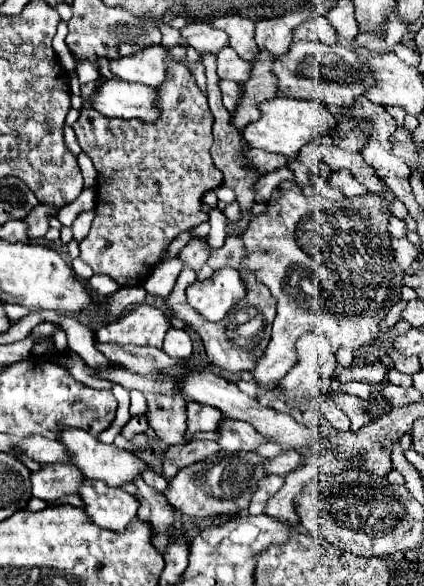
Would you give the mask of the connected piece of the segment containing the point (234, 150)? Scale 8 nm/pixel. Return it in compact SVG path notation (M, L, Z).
M203 54L201 60L203 60L203 64L205 64L205 74L207 74L209 108L211 108L211 114L215 116L215 124L213 124L213 136L215 136L215 142L213 142L213 146L211 146L211 156L213 156L215 166L217 166L217 168L223 172L223 176L225 176L223 184L235 192L235 196L237 196L237 200L239 200L239 204L241 204L241 212L247 212L247 210L253 208L253 204L255 204L251 186L255 184L255 180L259 178L259 174L255 174L253 170L247 168L247 158L241 156L241 146L243 146L243 142L241 142L241 134L229 124L231 114L229 114L229 112L223 108L223 104L221 104L219 76L215 74L215 56L213 56L213 54Z

